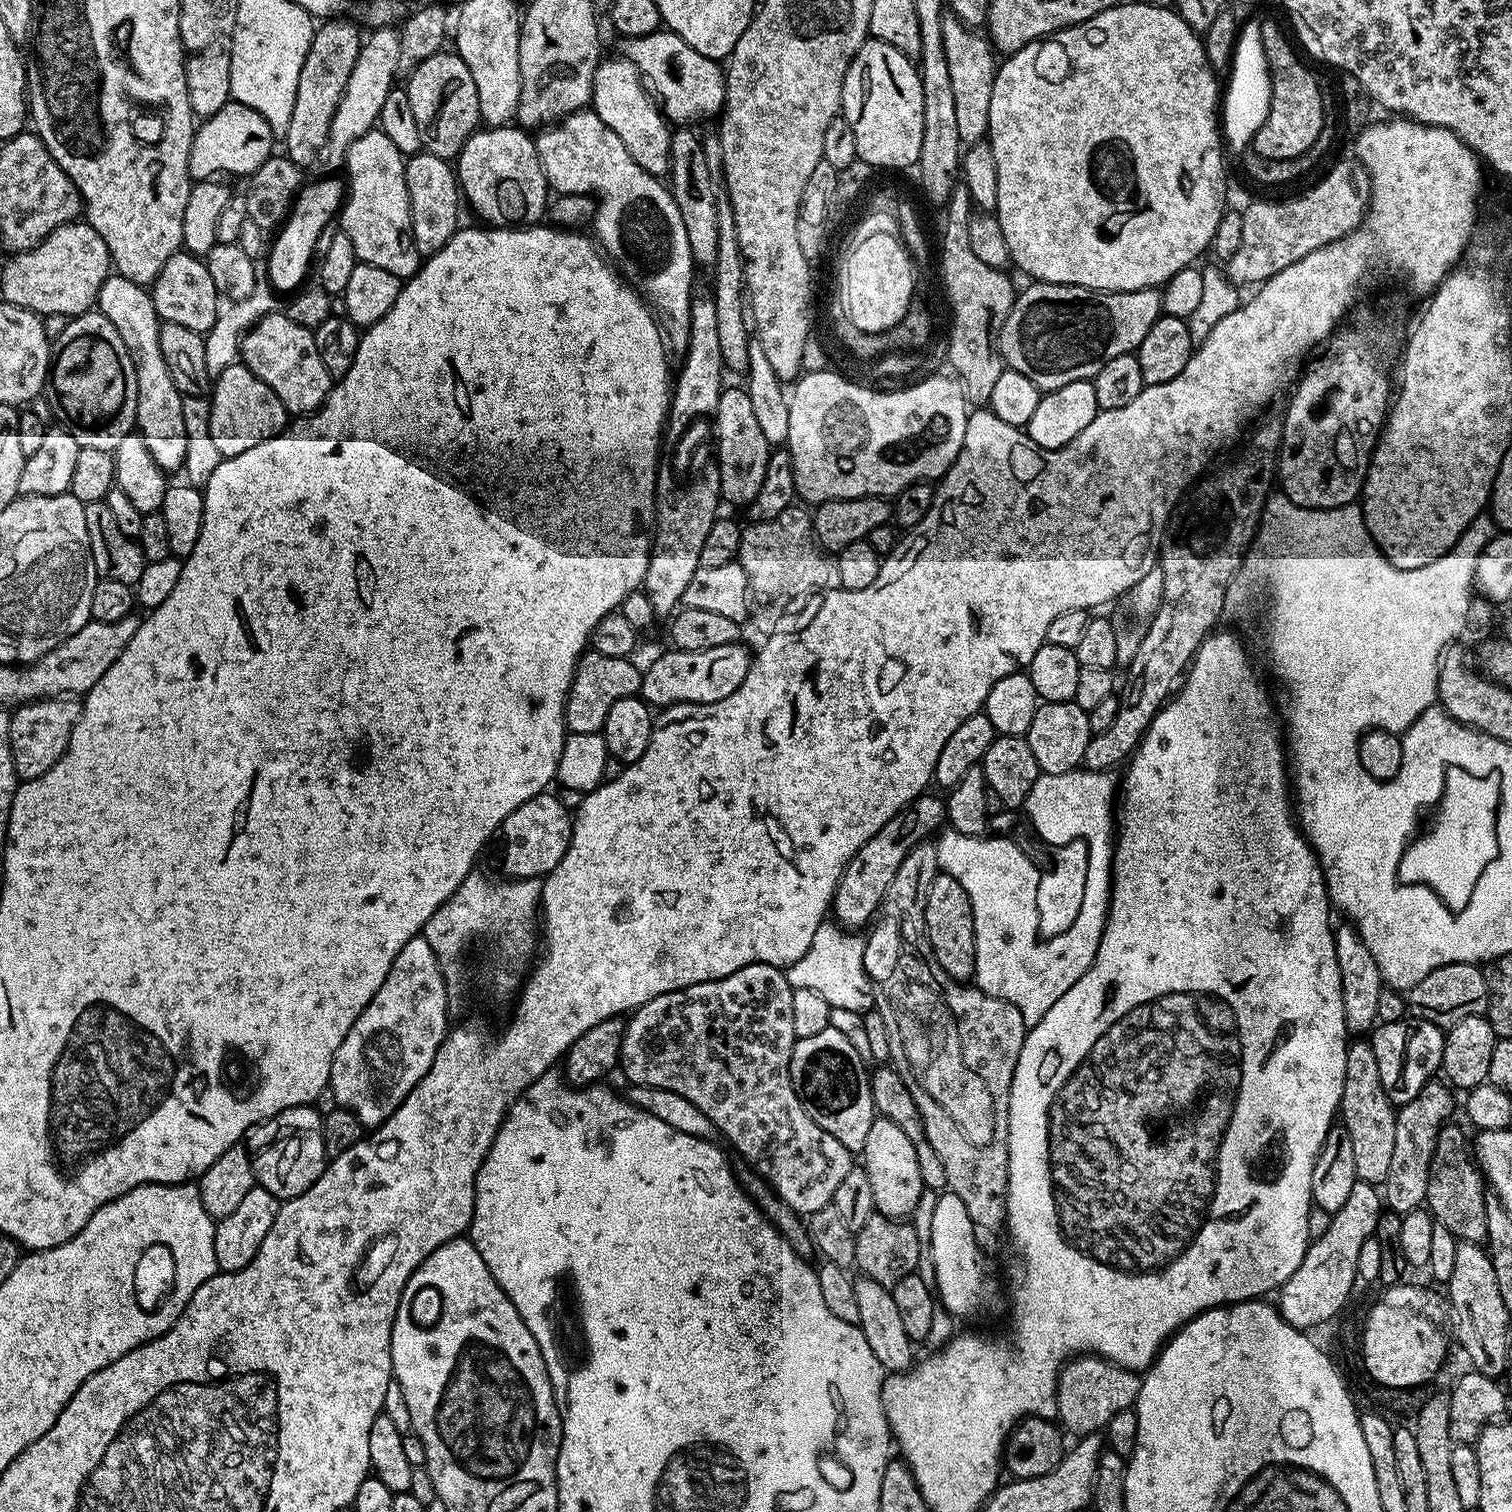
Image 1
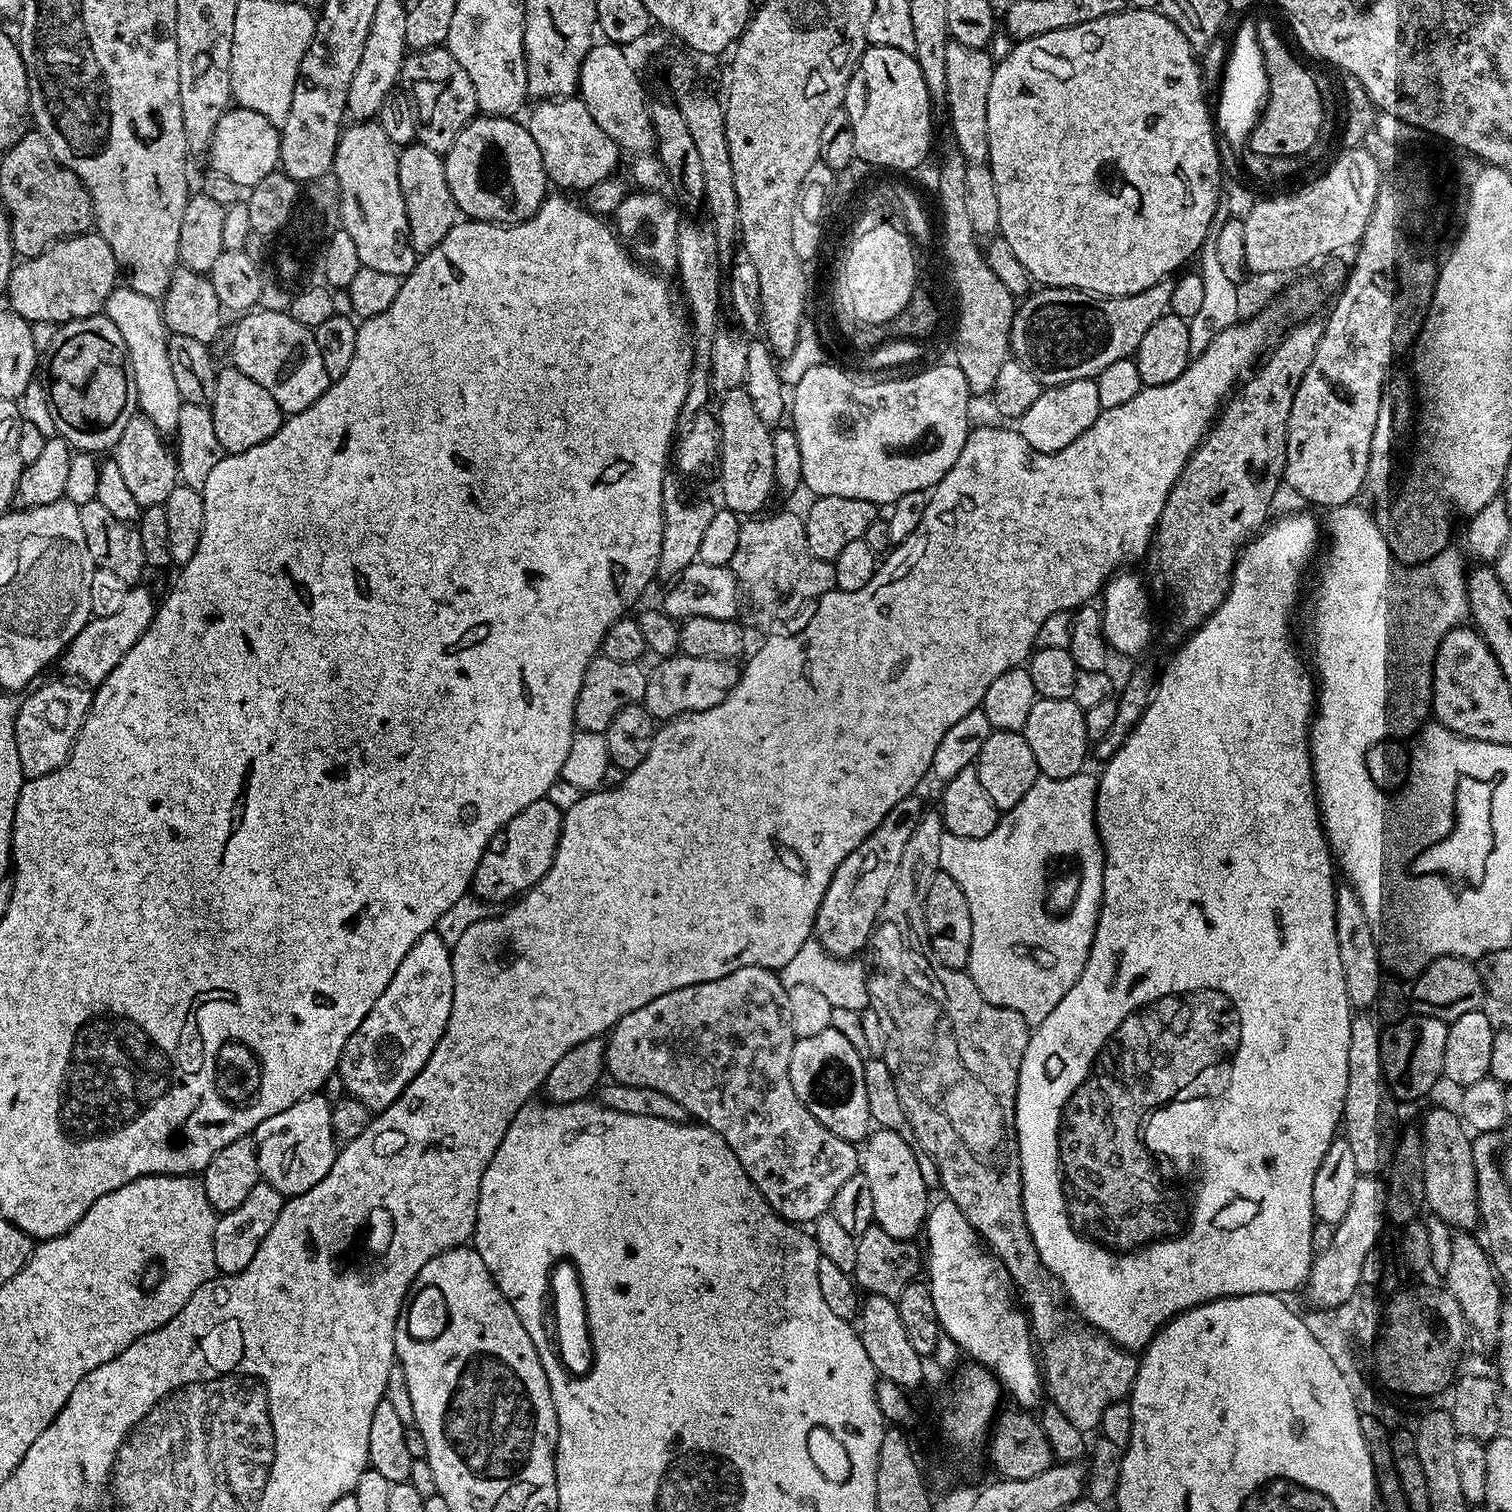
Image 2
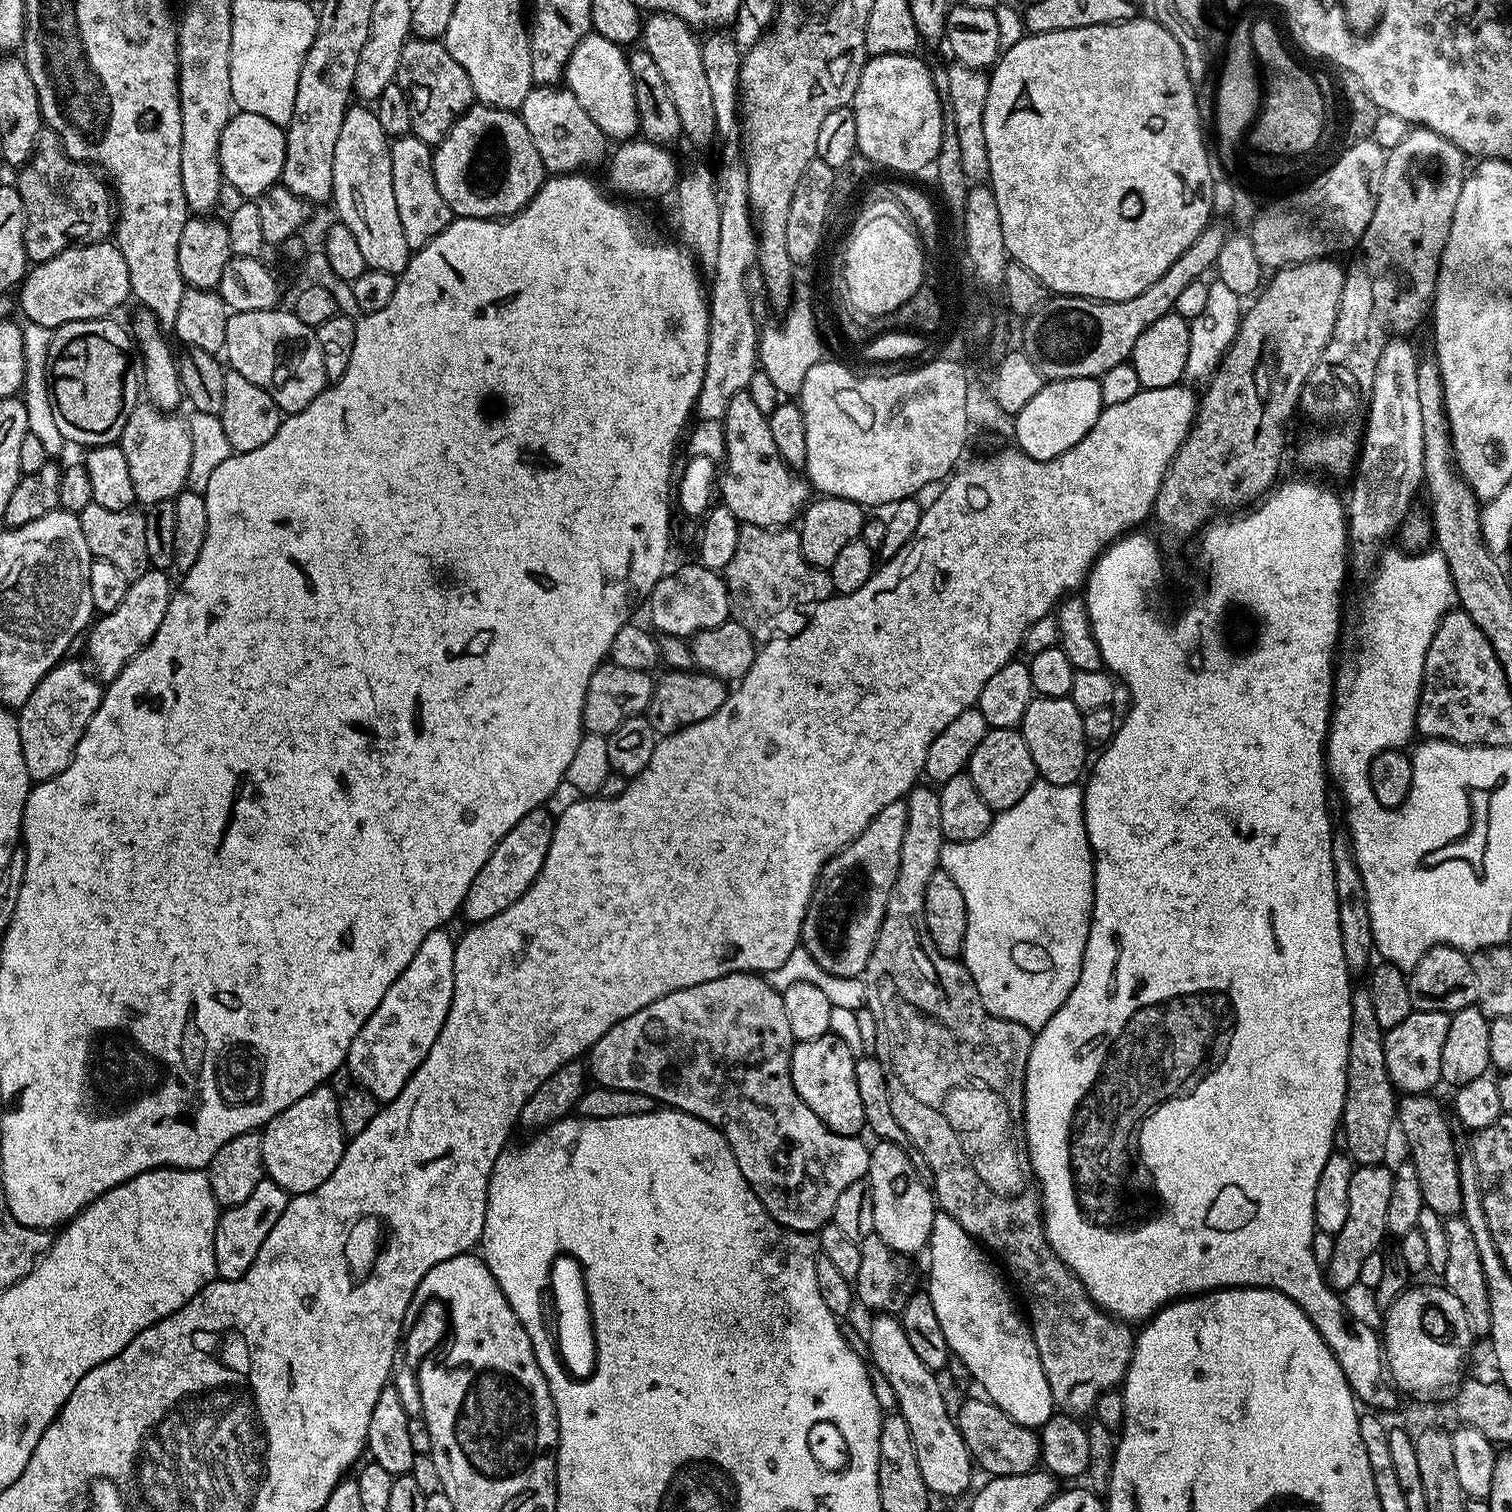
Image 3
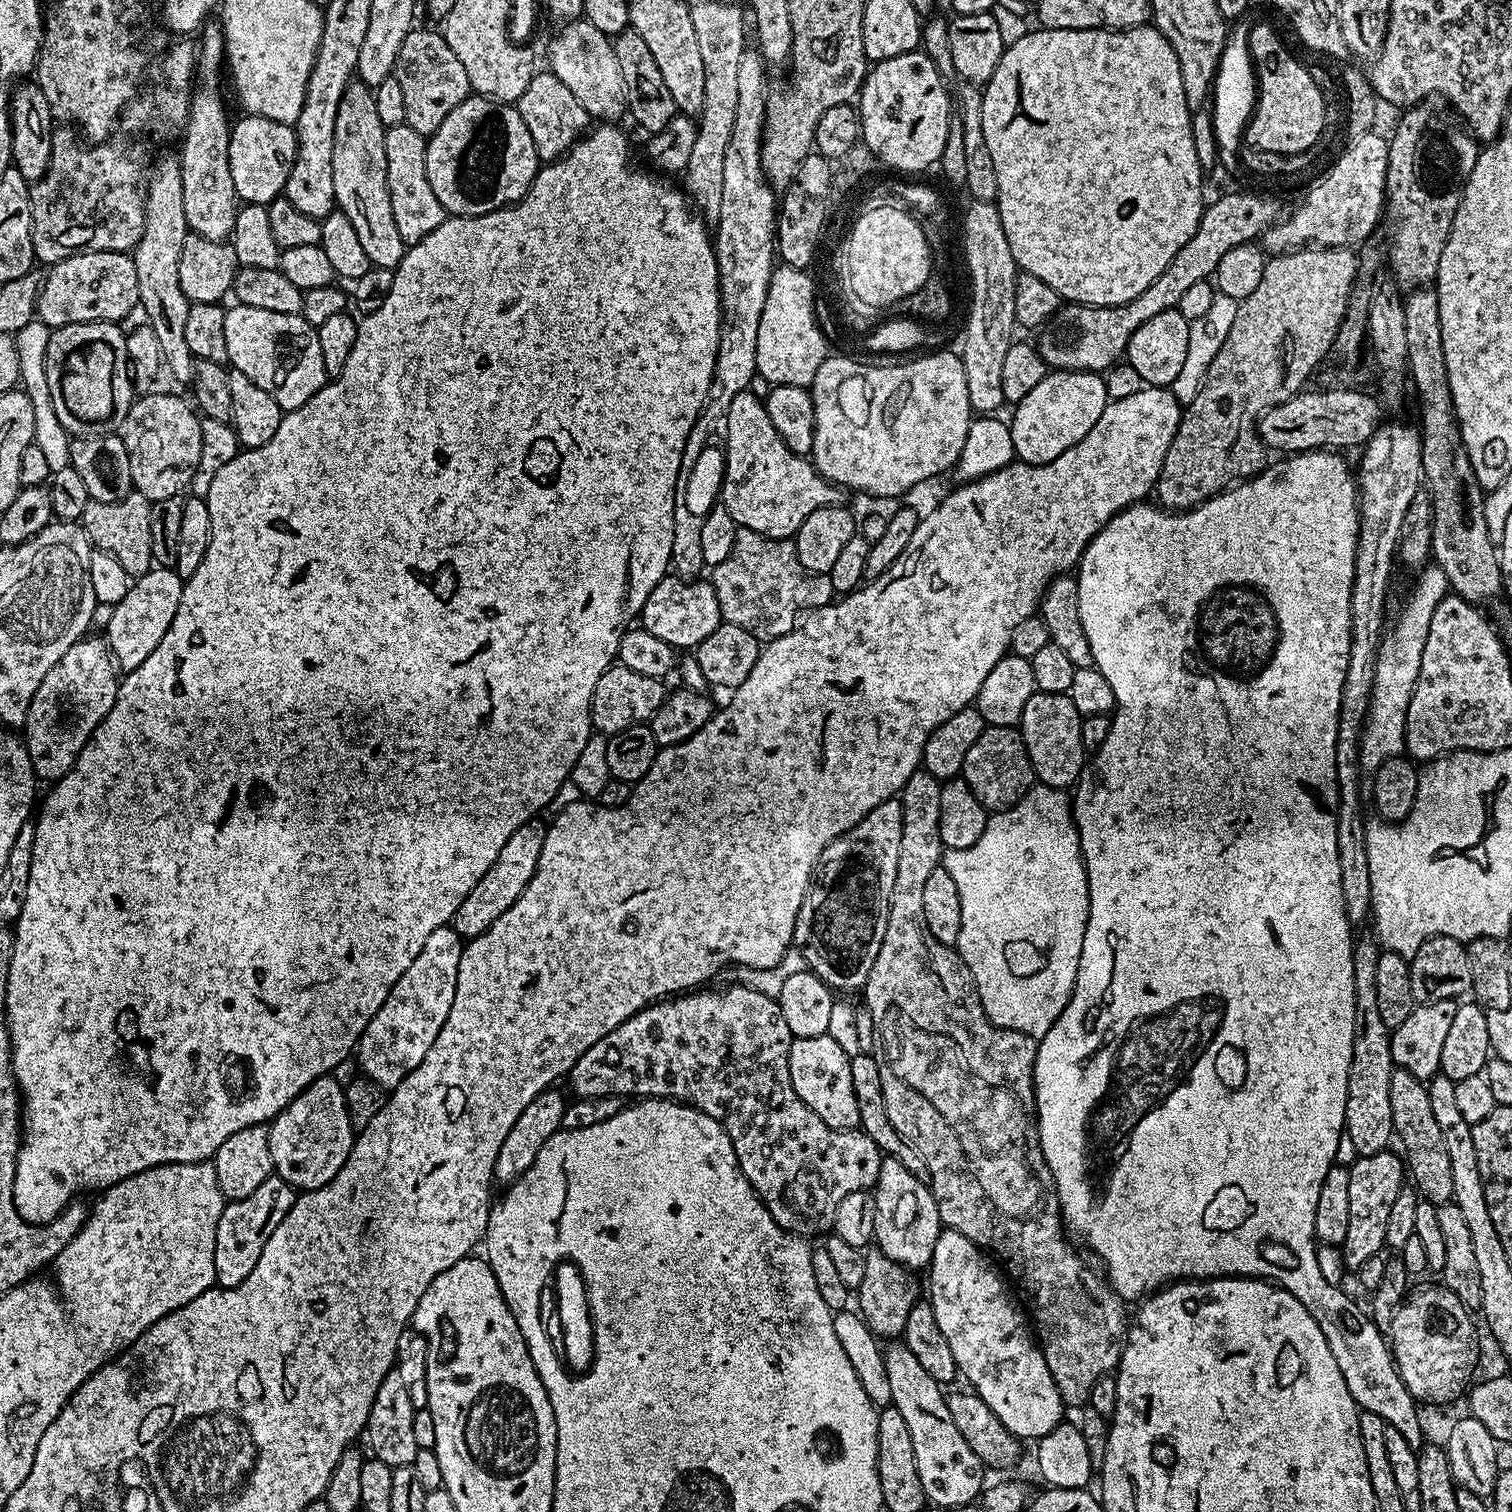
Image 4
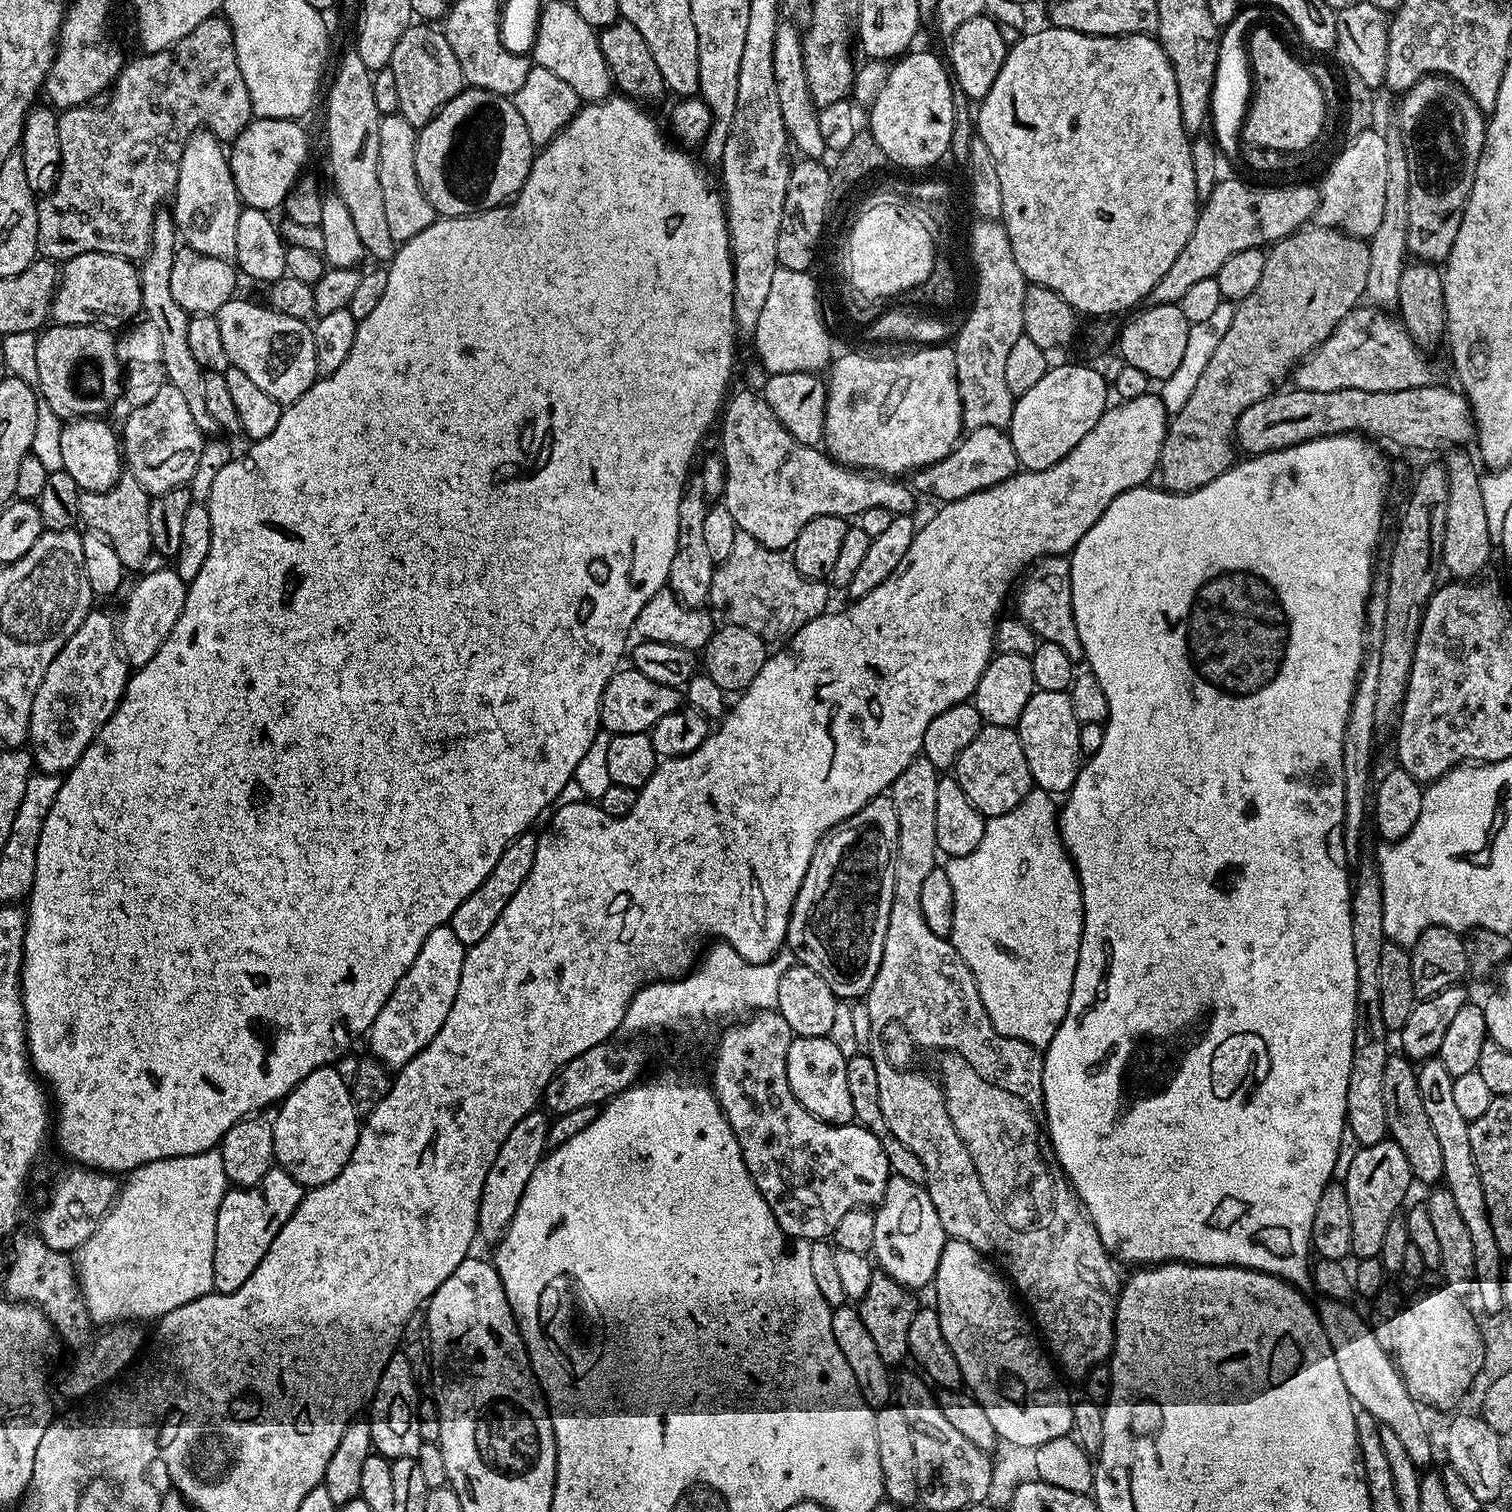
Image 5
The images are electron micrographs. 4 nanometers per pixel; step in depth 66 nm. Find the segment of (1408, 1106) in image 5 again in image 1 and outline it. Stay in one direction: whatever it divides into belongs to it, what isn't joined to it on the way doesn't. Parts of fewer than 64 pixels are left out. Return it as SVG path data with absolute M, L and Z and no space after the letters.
M1455 1122L1445 1124L1434 1146L1434 1158L1430 1162L1430 1186L1426 1207L1437 1224L1444 1224L1457 1241L1468 1240L1483 1245L1486 1234L1486 1184L1474 1159L1470 1140Z

